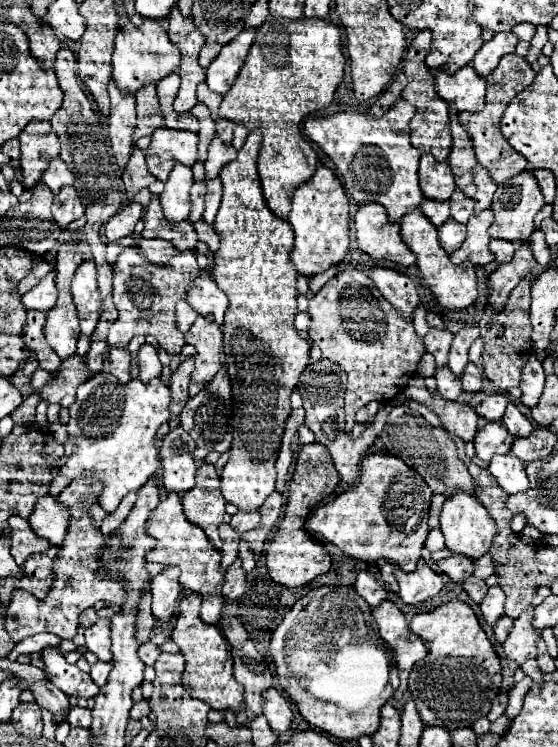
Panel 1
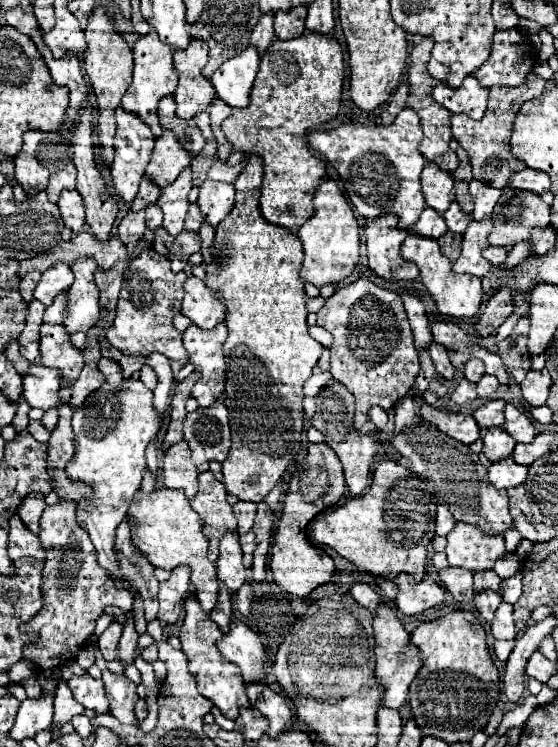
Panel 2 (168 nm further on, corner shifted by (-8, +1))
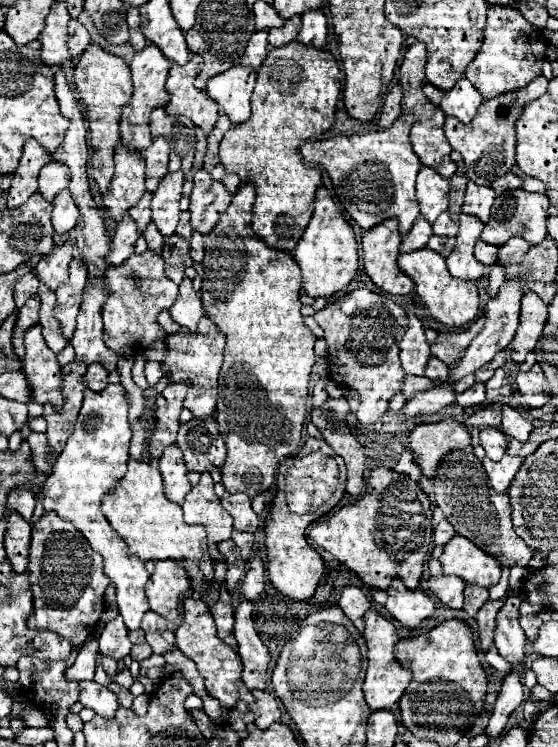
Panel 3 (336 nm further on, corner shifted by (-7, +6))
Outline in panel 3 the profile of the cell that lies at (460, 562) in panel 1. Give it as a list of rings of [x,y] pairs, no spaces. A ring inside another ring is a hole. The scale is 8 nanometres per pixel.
[[[435,576],[427,580],[427,590],[449,608],[461,608],[463,606],[463,580],[457,580],[455,576]]]

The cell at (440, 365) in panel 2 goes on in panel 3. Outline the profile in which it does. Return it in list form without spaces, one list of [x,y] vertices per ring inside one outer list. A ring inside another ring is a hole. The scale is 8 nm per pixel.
[[[431,358],[429,364],[427,364],[427,370],[425,370],[425,376],[427,376],[429,380],[447,380],[449,368],[447,368],[447,364],[443,364],[441,360]]]

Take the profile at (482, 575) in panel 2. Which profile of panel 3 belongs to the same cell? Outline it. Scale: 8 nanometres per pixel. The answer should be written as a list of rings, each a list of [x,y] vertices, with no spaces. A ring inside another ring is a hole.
[[[467,586],[465,588],[465,604],[463,604],[463,610],[475,618],[479,608],[489,600],[489,592],[485,588],[479,588],[479,586]]]

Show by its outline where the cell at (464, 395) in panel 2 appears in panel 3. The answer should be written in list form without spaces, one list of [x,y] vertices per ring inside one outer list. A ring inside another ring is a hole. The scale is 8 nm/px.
[[[473,384],[469,390],[457,394],[457,404],[459,406],[483,406],[487,404],[487,398],[485,398],[485,386],[483,384]]]

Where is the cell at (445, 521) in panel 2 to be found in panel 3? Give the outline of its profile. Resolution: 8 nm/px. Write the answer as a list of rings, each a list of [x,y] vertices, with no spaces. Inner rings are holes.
[[[441,520],[437,526],[435,526],[435,530],[433,530],[433,542],[435,544],[447,544],[451,538],[455,536],[455,530],[453,530],[453,526],[447,522],[447,520]]]

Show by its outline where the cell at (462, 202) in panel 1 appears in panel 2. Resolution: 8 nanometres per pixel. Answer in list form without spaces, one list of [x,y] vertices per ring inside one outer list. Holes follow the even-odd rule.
[[[456,201],[448,207],[448,211],[444,213],[444,217],[446,217],[448,229],[454,231],[454,233],[464,233],[464,229],[472,221],[472,213],[462,213],[462,209],[458,209],[458,203]]]

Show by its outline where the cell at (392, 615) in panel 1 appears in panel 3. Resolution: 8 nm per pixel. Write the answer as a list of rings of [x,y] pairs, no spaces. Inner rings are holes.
[[[367,610],[363,616],[363,622],[365,622],[363,638],[367,644],[367,664],[369,664],[367,674],[365,674],[365,682],[363,682],[365,702],[371,710],[389,710],[403,696],[403,692],[411,680],[411,672],[407,672],[395,660],[395,644],[397,644],[399,636],[397,636],[393,622],[389,618],[379,616],[375,610]]]

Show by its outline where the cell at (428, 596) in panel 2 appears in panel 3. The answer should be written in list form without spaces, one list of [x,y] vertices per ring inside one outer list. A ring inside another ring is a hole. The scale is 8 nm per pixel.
[[[393,580],[387,594],[389,594],[389,600],[385,608],[389,616],[397,620],[403,628],[409,628],[409,630],[417,628],[421,620],[425,620],[435,610],[435,602],[427,592],[421,592],[421,590],[411,592],[409,588],[405,588],[401,580]]]

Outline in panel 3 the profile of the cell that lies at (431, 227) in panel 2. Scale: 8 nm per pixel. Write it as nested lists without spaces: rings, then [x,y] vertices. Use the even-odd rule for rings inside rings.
[[[421,216],[415,220],[411,232],[407,236],[403,236],[401,240],[401,252],[415,252],[415,250],[421,250],[425,248],[427,240],[431,238],[433,230],[431,230],[431,224],[427,224],[427,220],[423,220]]]

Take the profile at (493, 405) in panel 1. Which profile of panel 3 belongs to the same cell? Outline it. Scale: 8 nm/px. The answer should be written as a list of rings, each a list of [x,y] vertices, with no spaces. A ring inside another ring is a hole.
[[[485,406],[485,408],[479,408],[473,416],[467,418],[465,426],[477,426],[477,428],[499,428],[499,416],[501,408],[495,408],[495,406]]]

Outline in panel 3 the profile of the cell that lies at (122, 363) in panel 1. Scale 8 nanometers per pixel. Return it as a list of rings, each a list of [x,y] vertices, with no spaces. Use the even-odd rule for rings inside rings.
[[[91,364],[83,376],[83,384],[93,390],[93,392],[101,392],[107,386],[107,370],[101,364]]]

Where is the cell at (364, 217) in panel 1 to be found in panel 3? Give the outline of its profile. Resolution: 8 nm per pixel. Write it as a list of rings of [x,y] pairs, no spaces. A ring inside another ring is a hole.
[[[385,220],[377,224],[361,238],[363,266],[371,282],[387,294],[411,294],[415,284],[409,276],[403,276],[397,268],[401,234],[397,232],[397,220]]]

